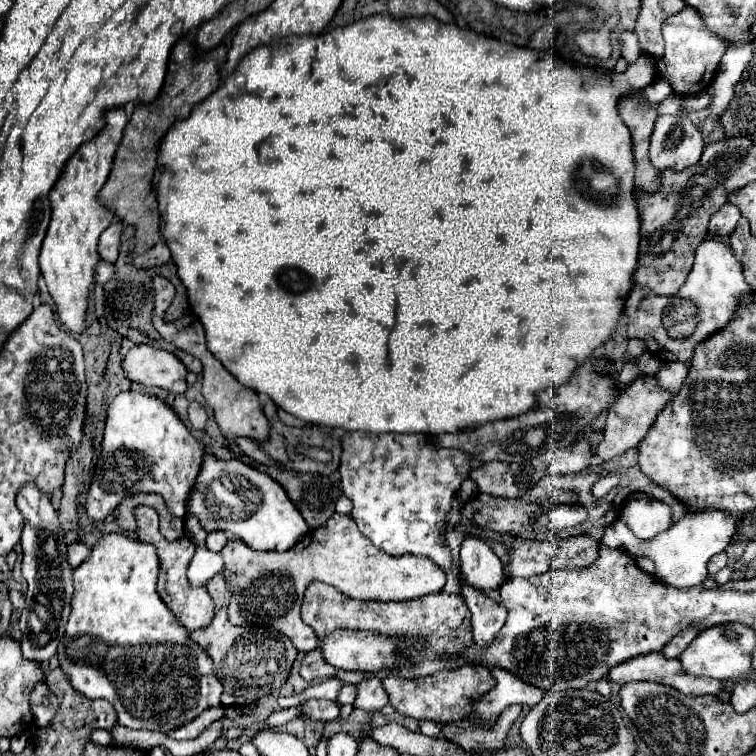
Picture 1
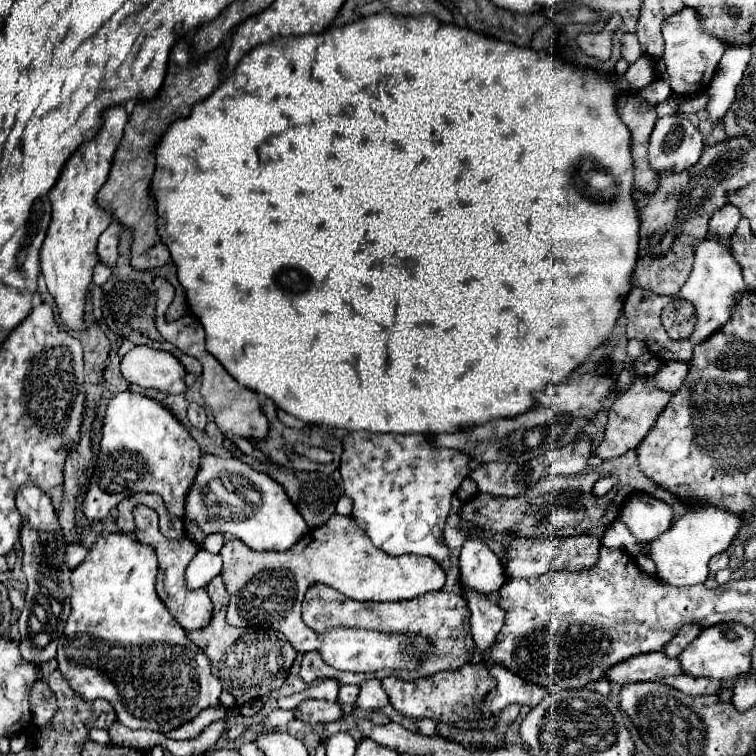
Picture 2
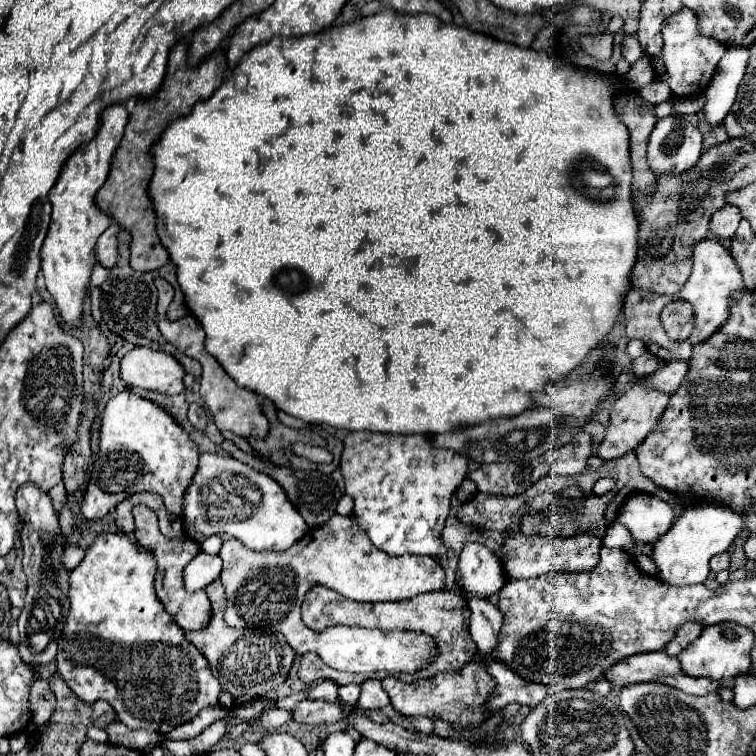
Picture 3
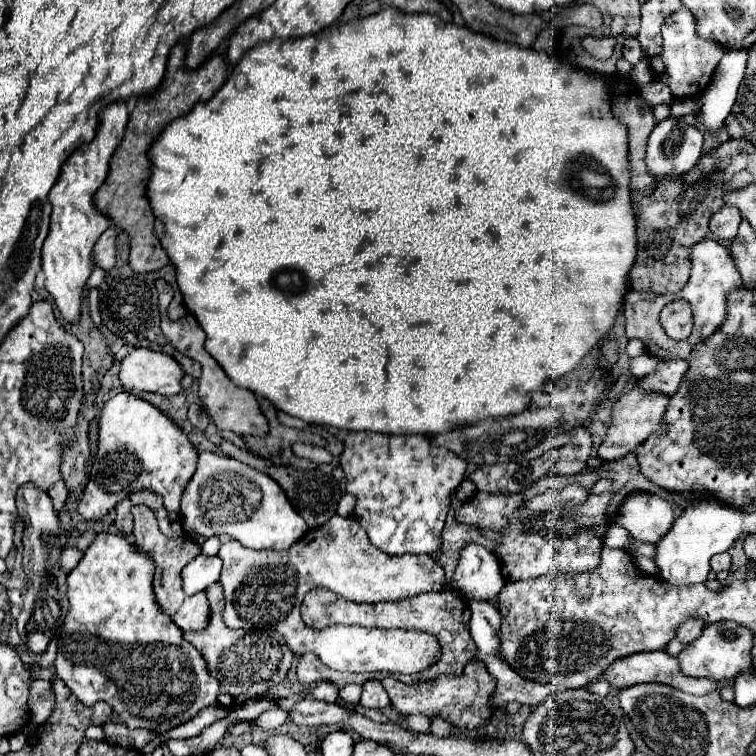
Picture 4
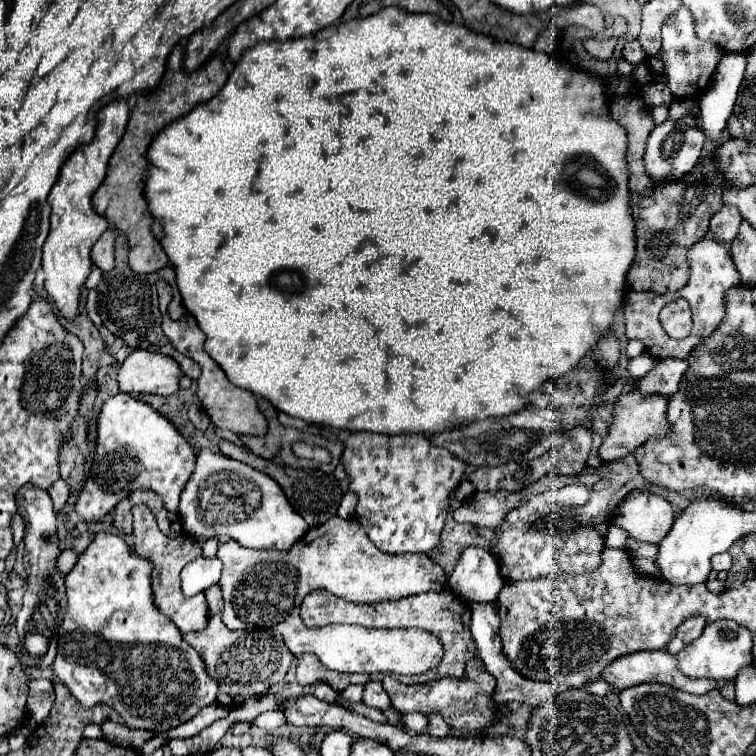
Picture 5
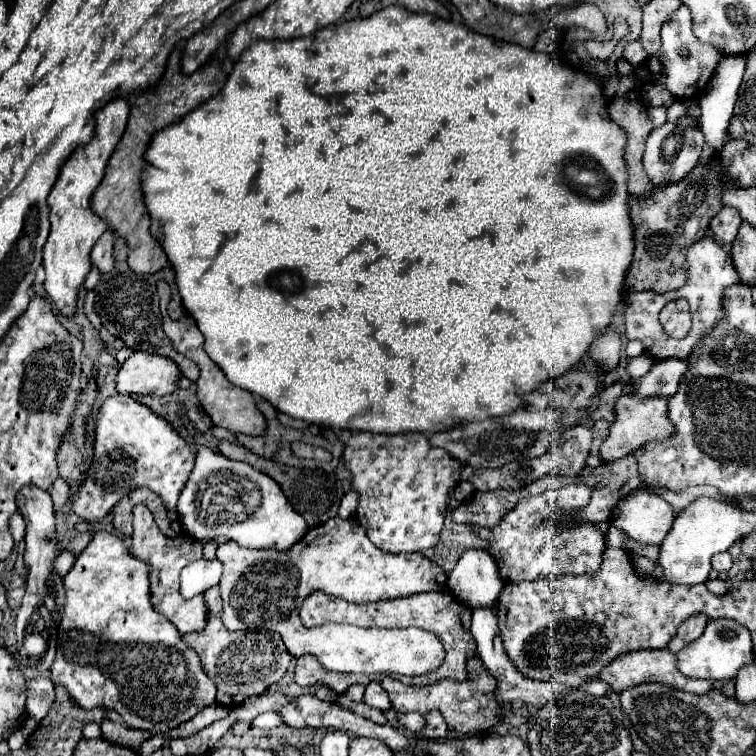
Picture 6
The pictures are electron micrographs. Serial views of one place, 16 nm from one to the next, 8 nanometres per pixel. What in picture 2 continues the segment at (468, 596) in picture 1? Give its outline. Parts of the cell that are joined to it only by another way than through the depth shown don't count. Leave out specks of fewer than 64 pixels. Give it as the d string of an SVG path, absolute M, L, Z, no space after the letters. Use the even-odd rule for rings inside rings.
M464 590L464 598L472 612L472 618L470 618L472 638L476 646L486 652L496 642L496 636L504 624L504 610L500 610L500 606L494 604L490 598L476 596L468 590Z

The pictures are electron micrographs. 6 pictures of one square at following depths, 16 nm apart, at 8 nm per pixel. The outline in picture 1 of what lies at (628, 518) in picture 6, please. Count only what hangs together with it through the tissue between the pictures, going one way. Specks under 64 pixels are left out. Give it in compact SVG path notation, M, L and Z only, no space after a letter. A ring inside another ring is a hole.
M634 494L624 502L620 520L624 520L624 524L634 532L636 538L652 540L652 536L672 526L672 508L668 508L668 504L662 504L654 496Z

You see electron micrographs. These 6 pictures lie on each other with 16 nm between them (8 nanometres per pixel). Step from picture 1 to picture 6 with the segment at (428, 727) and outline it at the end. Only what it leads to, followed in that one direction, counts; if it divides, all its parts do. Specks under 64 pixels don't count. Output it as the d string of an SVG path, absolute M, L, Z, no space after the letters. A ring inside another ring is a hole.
M398 713L398 727L413 733L424 728L425 718L420 713Z

